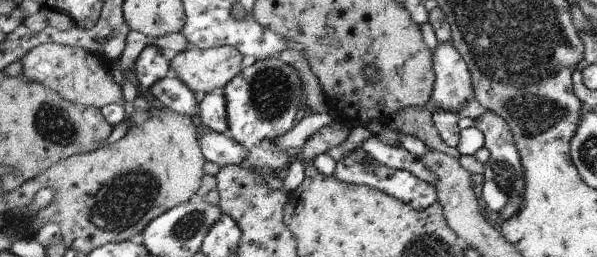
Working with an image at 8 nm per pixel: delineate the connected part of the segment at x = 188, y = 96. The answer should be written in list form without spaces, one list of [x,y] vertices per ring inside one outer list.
[[[169,74],[163,80],[158,81],[150,88],[150,93],[156,97],[157,102],[161,102],[168,109],[180,115],[198,117],[196,113],[198,112],[198,97],[176,76]]]

